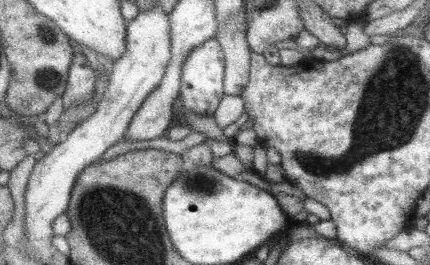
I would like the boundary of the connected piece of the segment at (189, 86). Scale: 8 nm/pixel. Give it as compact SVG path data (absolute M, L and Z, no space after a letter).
M214 37L207 39L203 44L194 47L185 57L181 67L182 87L180 99L178 100L178 111L176 111L176 122L180 121L180 113L190 110L202 115L213 115L225 97L223 81L225 77L225 57L220 42Z

